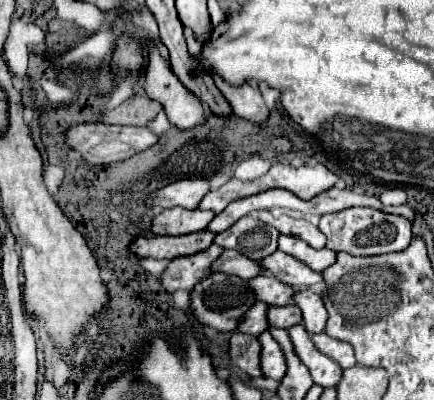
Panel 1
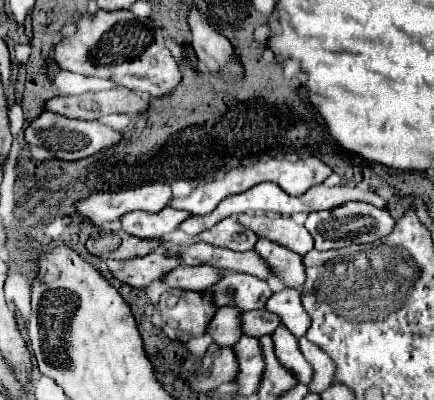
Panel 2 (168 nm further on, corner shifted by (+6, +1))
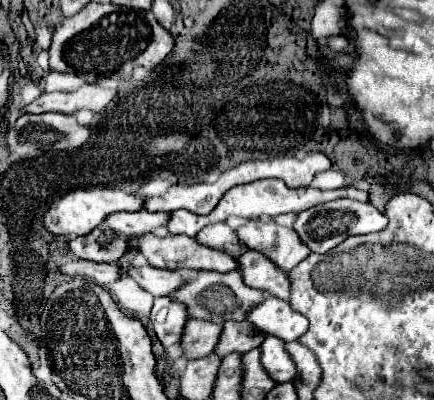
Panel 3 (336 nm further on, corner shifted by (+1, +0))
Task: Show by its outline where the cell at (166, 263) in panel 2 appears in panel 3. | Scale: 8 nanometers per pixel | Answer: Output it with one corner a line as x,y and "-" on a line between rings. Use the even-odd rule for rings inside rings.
71,260
65,266
61,266
59,272
69,278
75,278
75,274
89,278
97,282
99,286
115,282
119,278
119,270
115,264
97,264
97,262
87,262
87,260

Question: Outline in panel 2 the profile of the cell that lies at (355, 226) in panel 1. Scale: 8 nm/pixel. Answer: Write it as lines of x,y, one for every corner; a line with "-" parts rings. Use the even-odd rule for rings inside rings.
344,203
336,209
312,211
304,223
304,227
314,237
314,247
318,251
342,249
348,245
364,245
364,243
380,241
392,233
394,225
396,225
396,219
386,209
376,209
370,203

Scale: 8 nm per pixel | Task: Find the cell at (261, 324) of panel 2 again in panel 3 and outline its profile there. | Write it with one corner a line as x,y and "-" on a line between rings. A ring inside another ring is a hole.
247,320
243,322
225,322
223,324
223,332
221,338
217,342
217,348
213,350
219,358
231,354
231,352
239,352
245,354
253,348
257,348
261,344
265,336
261,336
261,332
257,332
253,328
253,324
249,324

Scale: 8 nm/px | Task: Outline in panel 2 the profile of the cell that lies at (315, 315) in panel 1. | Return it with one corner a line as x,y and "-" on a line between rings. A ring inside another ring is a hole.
286,287
280,293
274,293
268,299
266,309
276,313
282,319
282,325
286,325
294,337
306,335
312,319
306,313
306,309
302,307
300,291
292,289
292,287

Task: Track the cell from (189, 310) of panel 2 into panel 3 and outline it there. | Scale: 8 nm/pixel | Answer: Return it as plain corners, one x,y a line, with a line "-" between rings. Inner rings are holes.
169,296
155,298
155,306
153,306
151,312
157,312
163,306
169,308
169,314
167,314
163,324
157,324
153,320
153,330
155,330
157,338
159,338
159,342
167,348
171,344
179,344
181,342
181,332
185,328
187,316
185,316
185,308
181,308
181,304
173,304
173,300
169,300

